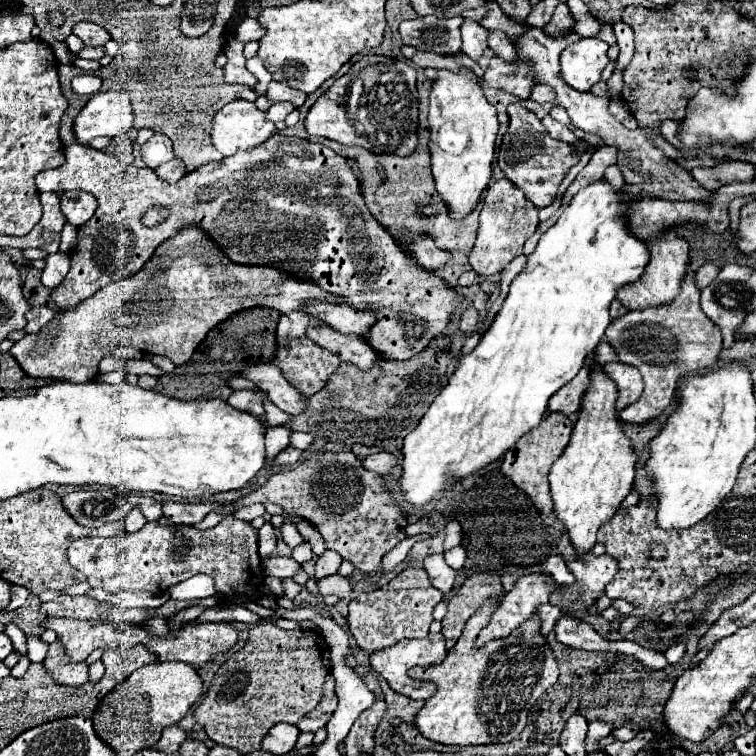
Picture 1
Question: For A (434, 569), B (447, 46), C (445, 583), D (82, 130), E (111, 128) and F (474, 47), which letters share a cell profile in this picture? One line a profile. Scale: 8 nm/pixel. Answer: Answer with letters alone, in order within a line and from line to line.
A C
B
D E
F

